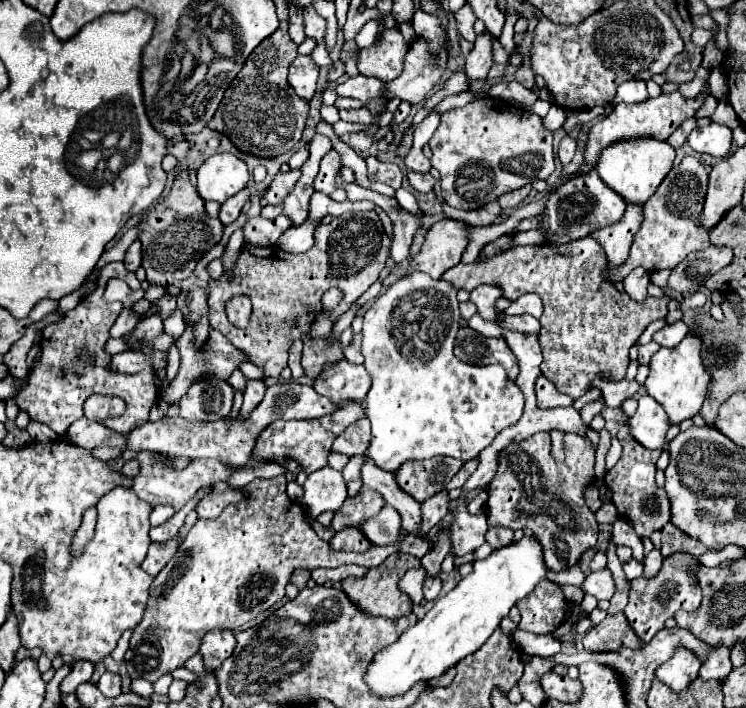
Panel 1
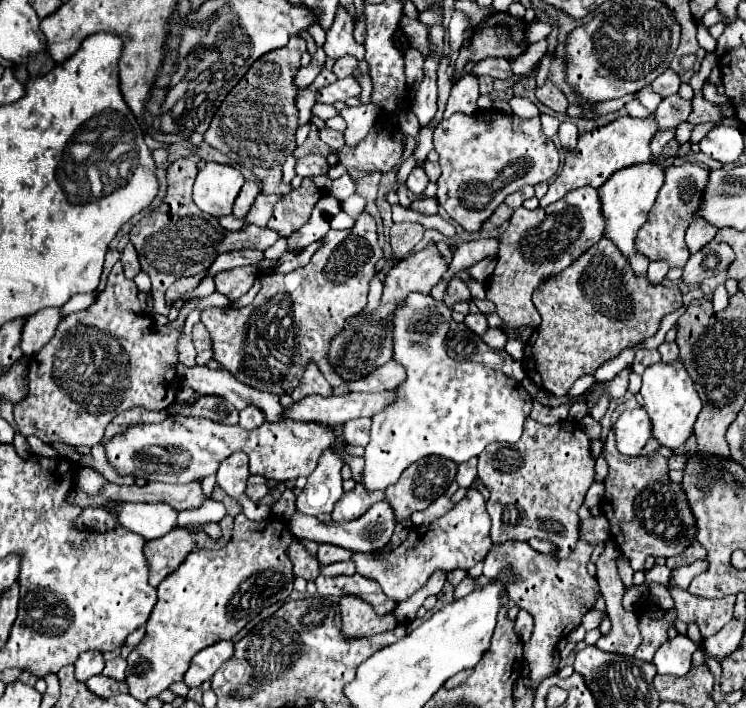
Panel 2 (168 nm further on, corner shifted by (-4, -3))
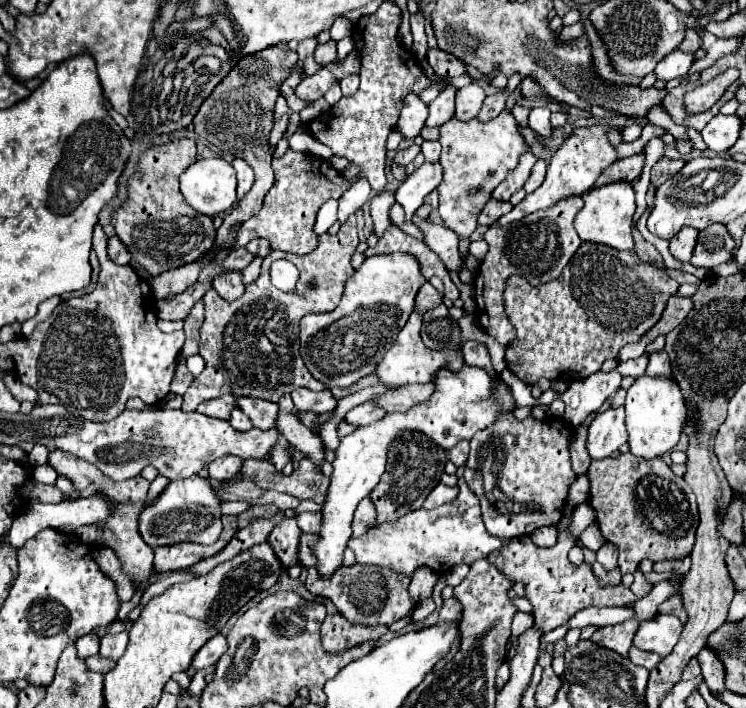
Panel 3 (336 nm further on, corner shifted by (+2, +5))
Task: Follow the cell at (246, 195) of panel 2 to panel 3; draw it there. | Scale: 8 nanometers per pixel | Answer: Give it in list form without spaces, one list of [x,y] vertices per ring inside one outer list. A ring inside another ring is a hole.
[[[233,159],[231,165],[237,171],[237,181],[239,181],[239,185],[237,185],[237,199],[241,199],[251,189],[251,185],[255,181],[255,173],[249,167],[249,163],[245,163],[243,159]]]

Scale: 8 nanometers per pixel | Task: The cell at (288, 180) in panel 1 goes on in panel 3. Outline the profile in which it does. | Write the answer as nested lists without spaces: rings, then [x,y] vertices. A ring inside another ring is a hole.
[[[203,261],[203,263],[191,263],[191,265],[185,265],[185,267],[167,271],[165,275],[161,275],[157,279],[151,279],[151,289],[153,289],[155,297],[159,299],[159,297],[165,297],[165,295],[171,295],[171,293],[177,295],[183,289],[187,289],[191,283],[195,283],[195,279],[199,275],[199,269],[205,263],[207,261]]]

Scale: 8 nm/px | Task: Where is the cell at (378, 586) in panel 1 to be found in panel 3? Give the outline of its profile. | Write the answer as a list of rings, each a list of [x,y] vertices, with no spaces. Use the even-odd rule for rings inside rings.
[[[339,613],[327,615],[321,627],[321,645],[327,653],[341,653],[353,645],[361,645],[365,641],[375,641],[383,633],[387,633],[385,625],[379,627],[363,627],[363,625],[351,625],[347,619],[343,619]]]

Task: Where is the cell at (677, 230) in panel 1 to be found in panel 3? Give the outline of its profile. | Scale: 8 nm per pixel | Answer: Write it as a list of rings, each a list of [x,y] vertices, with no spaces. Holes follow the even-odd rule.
[[[661,157],[655,165],[653,165],[653,169],[651,169],[651,183],[655,185],[655,187],[659,187],[661,183],[665,183],[671,175],[675,175],[681,167],[685,165],[685,161],[673,161],[673,159],[667,159],[667,157]]]

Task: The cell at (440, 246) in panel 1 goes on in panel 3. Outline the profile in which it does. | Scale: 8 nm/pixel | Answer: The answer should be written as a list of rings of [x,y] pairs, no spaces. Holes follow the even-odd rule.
[[[405,253],[367,257],[345,285],[341,303],[329,313],[311,313],[301,319],[301,357],[309,373],[327,389],[349,387],[373,373],[385,351],[407,323],[415,295],[425,283],[419,263]]]

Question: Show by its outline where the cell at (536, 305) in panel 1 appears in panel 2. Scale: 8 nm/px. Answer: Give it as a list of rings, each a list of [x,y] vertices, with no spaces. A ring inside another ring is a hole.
[[[579,187],[551,207],[525,209],[519,207],[509,227],[499,237],[499,263],[487,279],[487,299],[497,305],[499,317],[511,325],[539,325],[539,311],[531,303],[533,289],[547,277],[571,265],[581,253],[603,237],[603,211],[599,207],[599,193],[595,187]]]

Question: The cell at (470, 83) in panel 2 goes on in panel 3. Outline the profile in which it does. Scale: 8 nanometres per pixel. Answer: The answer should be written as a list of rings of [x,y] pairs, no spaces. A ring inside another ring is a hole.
[[[445,87],[441,95],[429,103],[429,117],[425,121],[425,127],[437,127],[441,123],[447,123],[455,113],[455,87]]]

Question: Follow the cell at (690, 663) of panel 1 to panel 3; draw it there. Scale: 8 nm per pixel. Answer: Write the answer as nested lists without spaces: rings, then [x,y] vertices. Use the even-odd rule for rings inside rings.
[[[657,613],[653,619],[643,621],[633,637],[633,645],[641,651],[653,651],[667,657],[679,641],[683,623],[675,615]]]

